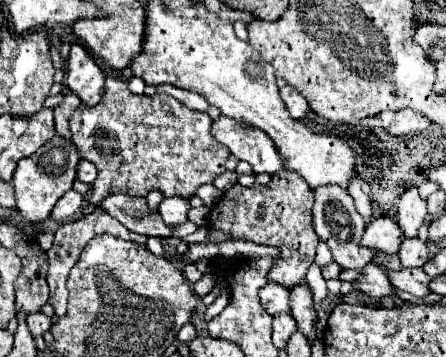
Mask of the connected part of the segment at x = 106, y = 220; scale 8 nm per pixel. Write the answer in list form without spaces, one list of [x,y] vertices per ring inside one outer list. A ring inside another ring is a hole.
[[[97,207],[97,209],[95,209],[91,215],[87,215],[85,219],[79,219],[79,221],[71,221],[71,223],[61,225],[61,227],[55,231],[53,247],[47,251],[47,257],[49,257],[49,273],[47,273],[49,303],[53,305],[57,317],[63,317],[63,313],[67,311],[67,287],[65,287],[67,275],[69,275],[71,267],[75,265],[81,249],[89,243],[89,239],[93,239],[93,237],[99,235],[99,233],[109,233],[109,235],[113,235],[113,237],[119,237],[119,239],[125,239],[125,241],[135,241],[135,243],[145,243],[145,241],[147,241],[145,235],[131,233],[129,229],[125,229],[117,219],[113,219],[113,217],[111,217],[105,209],[101,209],[101,207]]]

